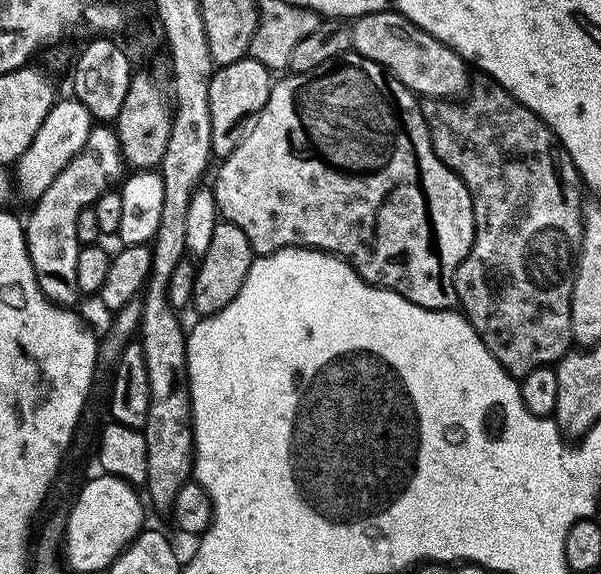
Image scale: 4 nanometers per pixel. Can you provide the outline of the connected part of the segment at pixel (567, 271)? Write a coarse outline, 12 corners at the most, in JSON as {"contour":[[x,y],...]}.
{"contour":[[490,75],[424,98],[469,189],[458,306],[510,375],[572,350],[578,169]]}

